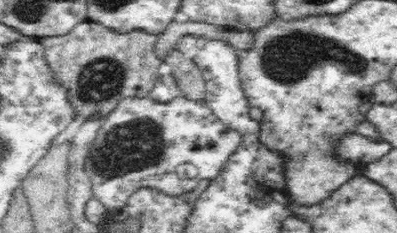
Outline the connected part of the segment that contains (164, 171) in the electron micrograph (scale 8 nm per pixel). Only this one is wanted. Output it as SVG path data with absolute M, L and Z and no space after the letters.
M150 96L146 99L123 99L111 114L101 120L86 160L86 171L93 183L95 200L99 200L109 211L121 210L129 197L143 187L181 193L193 190L200 180L218 179L240 142L240 135L228 130L205 100L189 100L183 96L168 103L155 102Z

